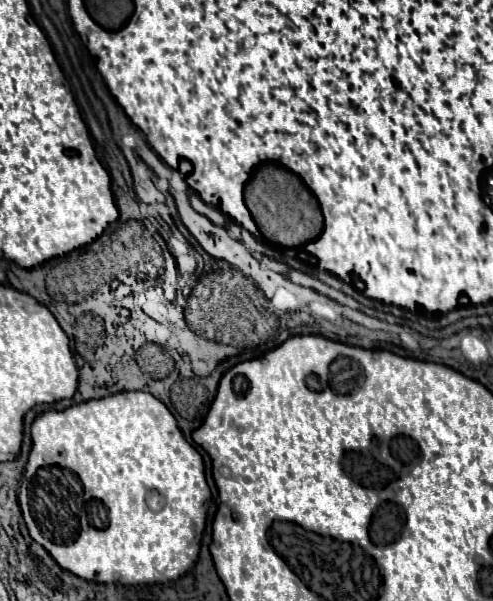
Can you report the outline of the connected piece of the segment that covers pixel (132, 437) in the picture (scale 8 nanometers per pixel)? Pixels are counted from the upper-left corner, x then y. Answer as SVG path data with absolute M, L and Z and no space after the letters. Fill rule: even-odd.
M123 391L123 393L103 397L103 399L83 401L79 405L73 405L63 411L47 411L33 421L31 439L33 439L33 445L31 445L31 453L29 453L29 459L27 459L27 465L23 471L23 479L19 483L17 499L19 499L23 519L27 523L29 535L37 543L41 543L63 569L71 571L73 575L77 575L81 579L95 581L95 583L119 583L119 585L149 583L151 585L151 583L165 583L165 581L179 579L197 561L199 547L201 547L201 535L205 529L207 501L211 497L211 491L205 481L201 455L197 453L197 449L193 445L189 445L185 441L183 433L177 427L175 417L157 397L153 397L151 393L143 393L143 391ZM149 489L157 489L165 497L165 507L161 511L151 511L147 507L145 495Z

